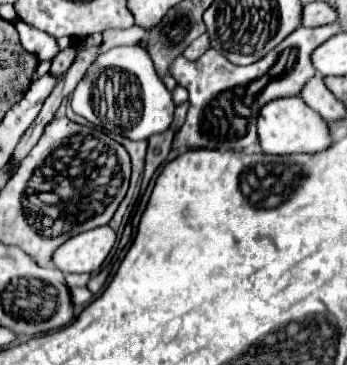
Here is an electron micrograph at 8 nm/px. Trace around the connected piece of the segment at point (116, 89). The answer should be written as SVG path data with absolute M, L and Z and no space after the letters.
M140 45L114 47L98 57L74 89L70 103L74 113L82 115L92 125L108 133L124 135L132 141L166 131L174 115L172 95L158 77L150 55Z

